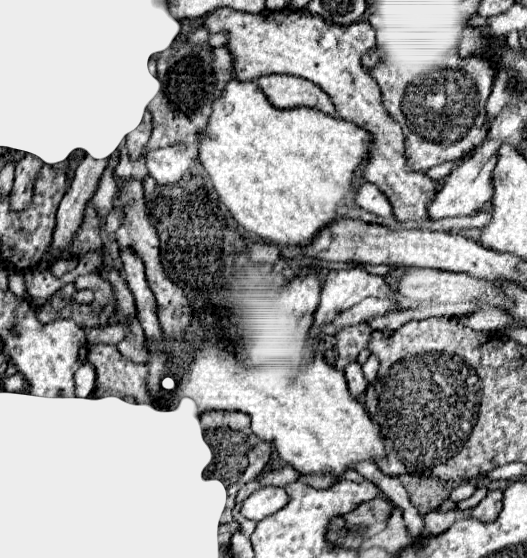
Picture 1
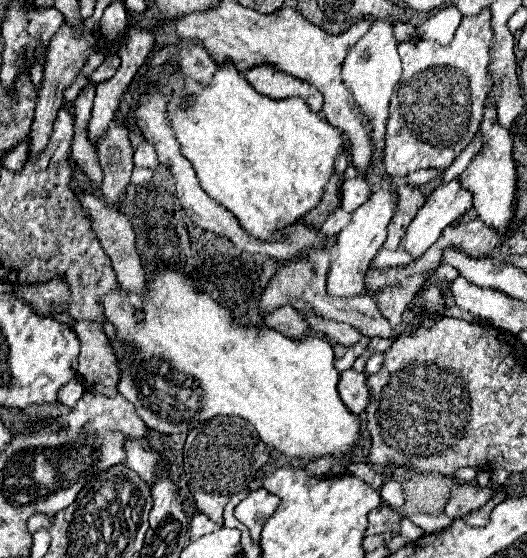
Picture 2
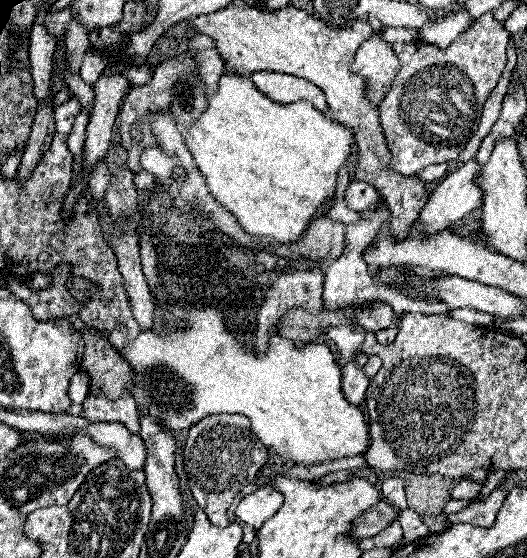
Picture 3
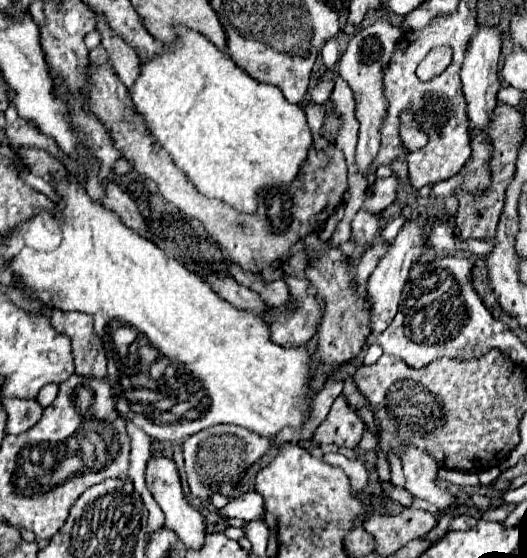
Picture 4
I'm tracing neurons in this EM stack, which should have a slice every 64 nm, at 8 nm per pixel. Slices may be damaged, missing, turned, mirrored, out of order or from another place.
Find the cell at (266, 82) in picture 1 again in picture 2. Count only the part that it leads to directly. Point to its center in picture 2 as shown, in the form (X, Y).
(274, 84)

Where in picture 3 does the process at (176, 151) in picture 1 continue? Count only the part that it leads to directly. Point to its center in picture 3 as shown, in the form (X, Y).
(161, 164)

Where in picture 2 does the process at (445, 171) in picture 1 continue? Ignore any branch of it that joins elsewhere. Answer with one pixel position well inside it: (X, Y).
(423, 177)

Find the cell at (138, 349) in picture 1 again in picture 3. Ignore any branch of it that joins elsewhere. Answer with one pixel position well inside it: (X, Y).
(26, 228)

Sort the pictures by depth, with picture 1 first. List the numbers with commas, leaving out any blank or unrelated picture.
1, 3, 2, 4

